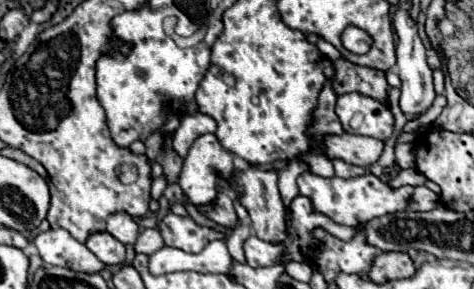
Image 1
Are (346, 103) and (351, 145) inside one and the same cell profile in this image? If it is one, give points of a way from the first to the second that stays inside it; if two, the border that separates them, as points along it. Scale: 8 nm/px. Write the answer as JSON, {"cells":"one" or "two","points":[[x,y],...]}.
{"cells":"two","points":[[344,133],[352,135],[370,136],[371,138],[376,138],[377,140],[382,140],[384,142]]}

